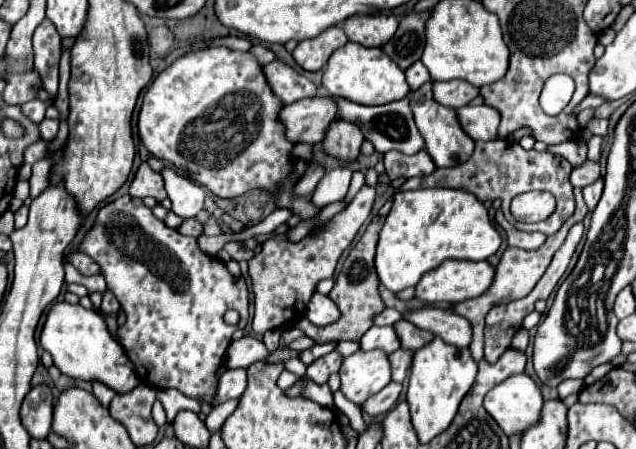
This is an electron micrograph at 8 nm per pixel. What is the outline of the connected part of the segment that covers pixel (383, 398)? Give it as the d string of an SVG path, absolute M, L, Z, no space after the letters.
M391 381L385 389L381 389L377 395L369 397L363 405L363 411L367 411L371 417L379 417L383 413L387 413L395 403L397 403L397 397L401 393L401 383L395 383Z

